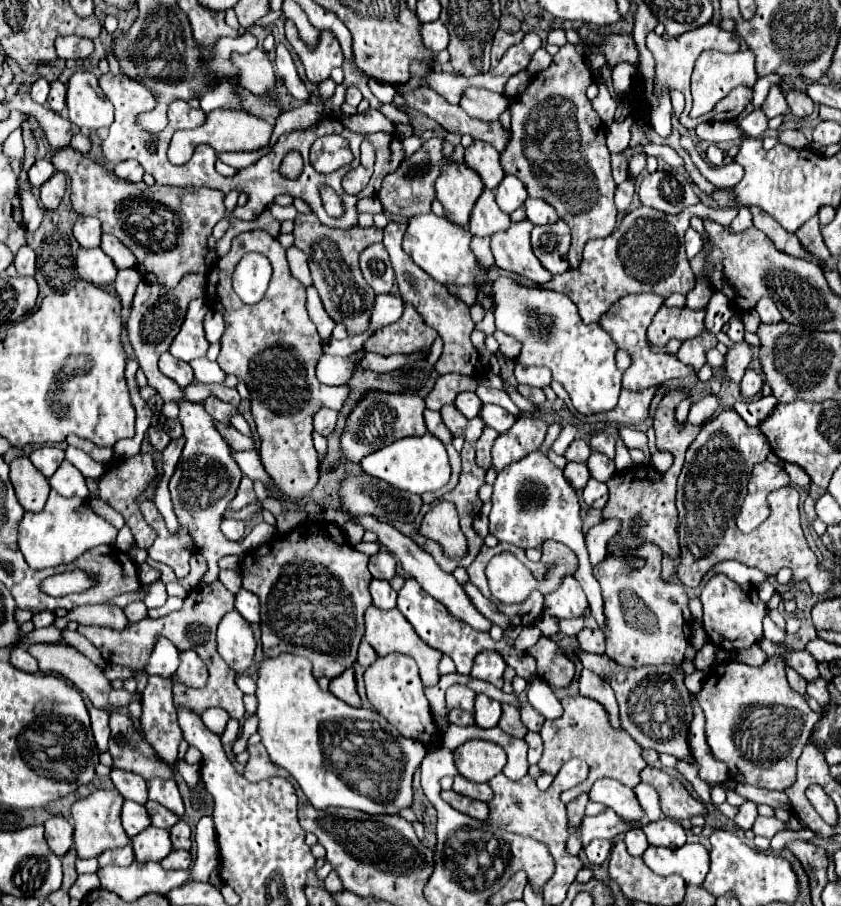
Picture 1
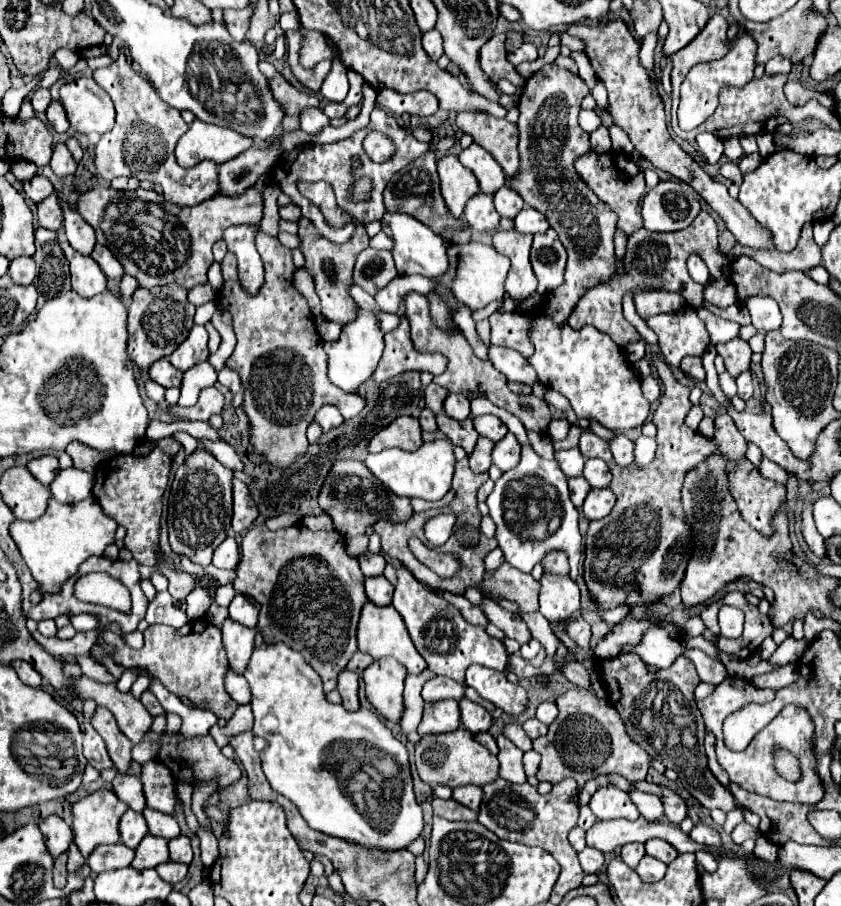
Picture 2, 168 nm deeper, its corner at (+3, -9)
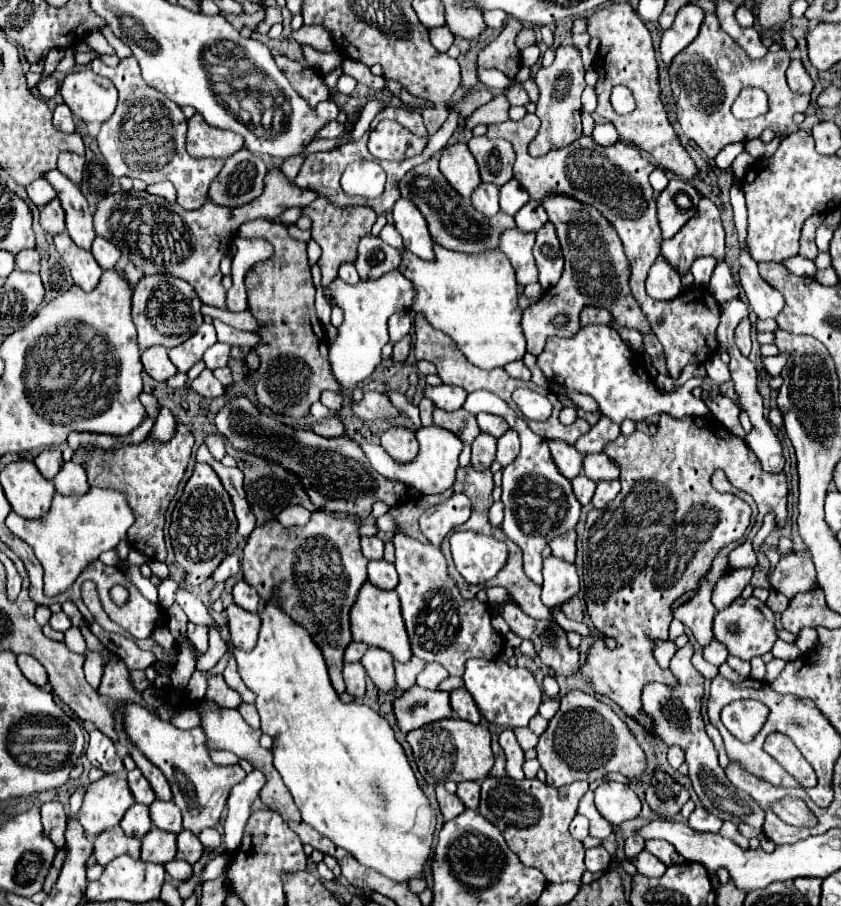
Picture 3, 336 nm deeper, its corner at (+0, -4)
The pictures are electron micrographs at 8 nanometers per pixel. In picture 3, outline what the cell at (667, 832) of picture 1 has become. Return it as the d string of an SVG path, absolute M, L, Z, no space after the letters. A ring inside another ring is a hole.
M652 839L652 841L646 841L646 851L648 853L652 853L652 855L656 855L660 861L664 861L664 865L680 865L680 863L684 863L684 859L676 853L676 849L670 845L670 843L666 843L666 841L656 841L656 839Z

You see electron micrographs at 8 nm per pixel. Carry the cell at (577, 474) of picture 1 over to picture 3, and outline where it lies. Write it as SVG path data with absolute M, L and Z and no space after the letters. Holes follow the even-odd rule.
M578 475L576 479L572 479L572 489L574 489L574 495L576 499L580 501L580 505L588 505L592 495L594 495L594 489L596 489L596 483L590 481L588 477L584 475Z

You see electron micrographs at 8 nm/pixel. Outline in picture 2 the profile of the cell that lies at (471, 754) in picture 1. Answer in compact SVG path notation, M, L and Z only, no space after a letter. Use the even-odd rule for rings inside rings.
M459 728L455 732L447 732L447 734L423 736L423 740L415 748L415 764L417 764L417 772L419 772L421 780L431 786L433 784L445 784L451 788L467 786L467 784L485 786L499 776L497 756L493 756L485 746L475 742L471 732L465 728ZM437 752L445 752L441 762L439 762Z

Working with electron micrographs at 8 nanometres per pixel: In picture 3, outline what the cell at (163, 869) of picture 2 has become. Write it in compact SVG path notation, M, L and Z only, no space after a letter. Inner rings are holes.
M170 861L164 865L166 873L176 879L176 881L188 881L192 877L192 865L190 863L184 863L184 861Z

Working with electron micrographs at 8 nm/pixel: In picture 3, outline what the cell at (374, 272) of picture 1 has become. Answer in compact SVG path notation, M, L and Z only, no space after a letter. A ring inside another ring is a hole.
M364 237L358 245L358 259L356 269L360 279L378 279L380 275L398 269L400 265L400 251L386 245L380 237Z

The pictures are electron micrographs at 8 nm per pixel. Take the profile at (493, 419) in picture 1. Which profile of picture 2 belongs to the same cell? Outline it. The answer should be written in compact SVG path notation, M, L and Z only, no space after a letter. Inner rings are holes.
M491 414L473 418L473 424L475 424L475 430L481 436L485 436L485 438L489 438L493 442L499 442L507 434L507 426L497 416L491 416Z

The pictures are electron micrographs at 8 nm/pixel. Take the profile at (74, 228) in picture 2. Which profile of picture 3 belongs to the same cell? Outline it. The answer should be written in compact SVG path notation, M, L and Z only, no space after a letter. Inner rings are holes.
M58 169L46 173L46 179L54 187L54 191L58 193L58 197L62 201L62 209L66 213L68 235L72 237L72 241L78 247L90 249L96 233L94 233L92 213L88 209L88 201L82 195L80 187L74 185L70 179L66 179Z

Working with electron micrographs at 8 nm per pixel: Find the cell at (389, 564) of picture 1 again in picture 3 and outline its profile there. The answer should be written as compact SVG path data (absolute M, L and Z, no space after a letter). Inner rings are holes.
M362 537L362 553L366 559L382 559L384 543L380 537Z

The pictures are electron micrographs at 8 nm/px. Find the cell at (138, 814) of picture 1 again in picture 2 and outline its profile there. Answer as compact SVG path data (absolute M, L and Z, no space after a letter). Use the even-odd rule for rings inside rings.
M127 810L119 822L119 834L125 846L135 848L143 840L143 836L147 836L147 824L145 824L143 814Z

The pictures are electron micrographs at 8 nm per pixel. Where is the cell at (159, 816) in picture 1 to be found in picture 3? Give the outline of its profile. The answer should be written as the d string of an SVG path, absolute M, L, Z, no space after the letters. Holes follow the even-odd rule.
M156 799L150 805L150 817L152 817L152 823L158 829L172 831L172 833L180 833L182 831L182 815L180 815L180 809L176 807L174 801Z

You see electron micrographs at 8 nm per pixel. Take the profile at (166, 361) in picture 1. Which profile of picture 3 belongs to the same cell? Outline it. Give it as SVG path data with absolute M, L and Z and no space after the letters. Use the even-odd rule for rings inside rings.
M150 347L142 351L142 365L144 371L156 381L168 381L172 375L176 375L176 367L172 367L166 347Z

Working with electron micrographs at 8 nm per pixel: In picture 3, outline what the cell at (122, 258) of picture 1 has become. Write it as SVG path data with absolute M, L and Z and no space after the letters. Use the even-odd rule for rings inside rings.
M96 237L90 251L102 269L112 269L120 259L120 249L116 245L108 243L104 237Z

